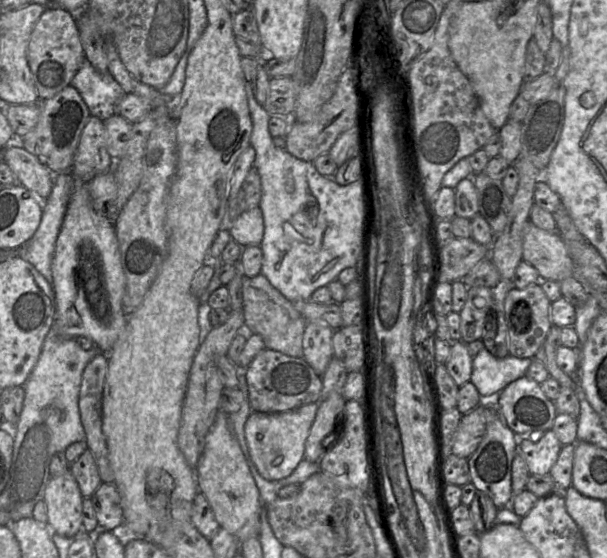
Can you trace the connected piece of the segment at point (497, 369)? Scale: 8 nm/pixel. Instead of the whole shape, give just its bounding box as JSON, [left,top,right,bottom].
[469,346,532,400]

